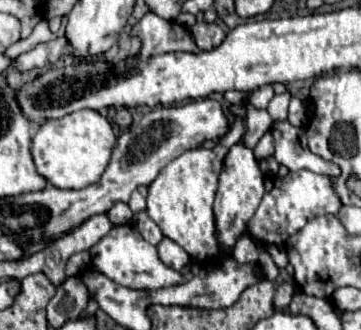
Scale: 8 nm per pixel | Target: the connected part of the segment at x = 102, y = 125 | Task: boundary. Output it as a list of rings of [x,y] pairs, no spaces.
[[[79,110],[75,114],[67,114],[55,122],[45,122],[31,142],[31,154],[37,172],[57,188],[83,188],[95,184],[115,146],[115,132],[107,118],[103,118],[95,110]]]

